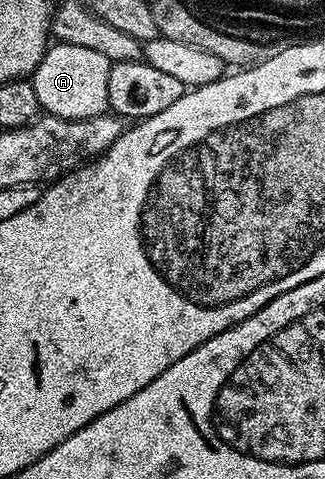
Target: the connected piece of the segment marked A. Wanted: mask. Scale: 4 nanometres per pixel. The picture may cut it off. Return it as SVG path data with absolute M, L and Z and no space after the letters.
M54 43L46 50L32 74L39 110L60 119L92 119L109 110L108 71L111 62L89 47Z

